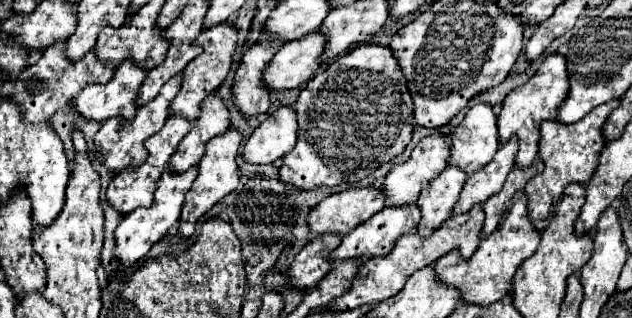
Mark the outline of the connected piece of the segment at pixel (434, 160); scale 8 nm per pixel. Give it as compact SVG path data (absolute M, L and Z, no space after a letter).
M434 134L434 136L426 136L418 142L418 146L412 150L410 158L402 164L396 164L386 180L384 180L384 192L388 196L386 206L394 206L394 204L412 204L418 200L422 188L426 188L446 166L448 166L448 158L450 158L450 144L448 138L444 134Z

